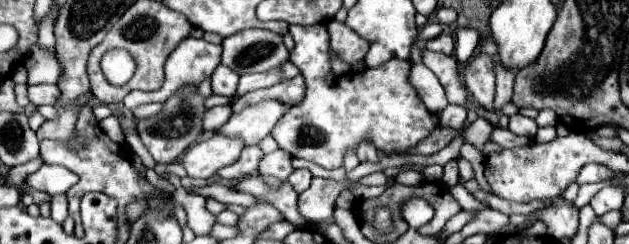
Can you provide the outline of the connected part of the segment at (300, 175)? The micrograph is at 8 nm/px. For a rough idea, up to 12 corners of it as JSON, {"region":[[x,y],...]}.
{"region":[[295,170],[287,182],[295,192],[303,192],[311,184],[311,172]]}

